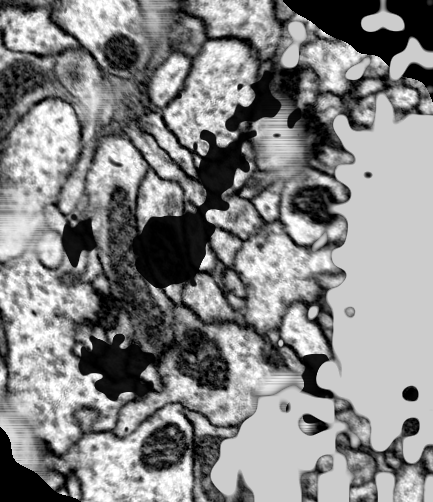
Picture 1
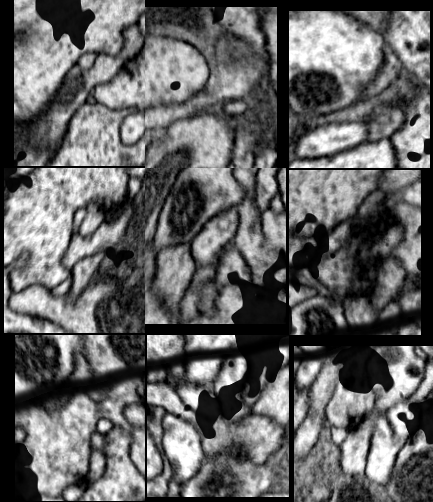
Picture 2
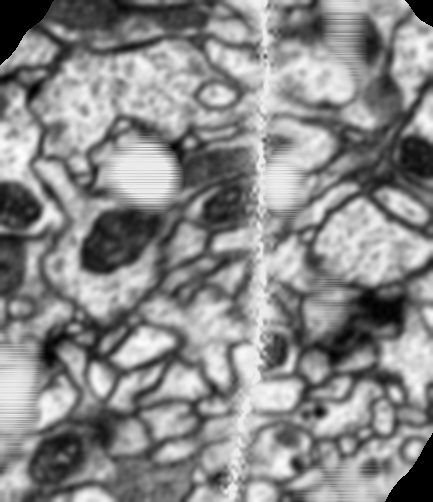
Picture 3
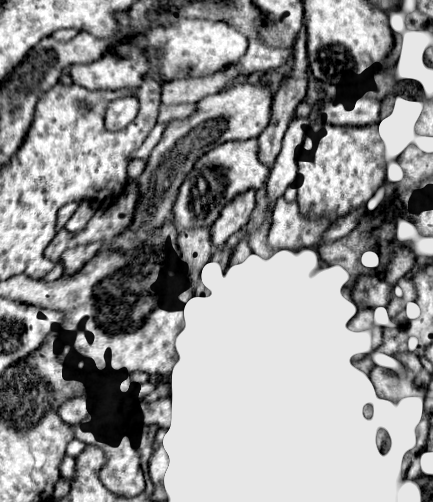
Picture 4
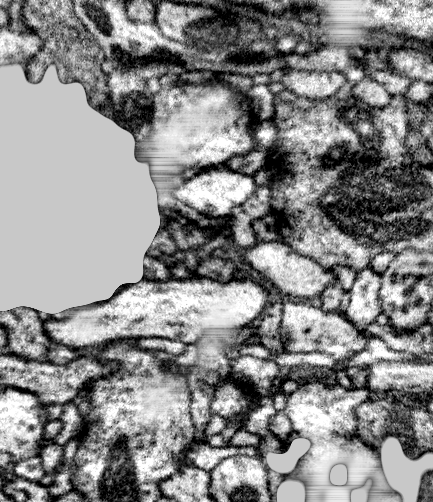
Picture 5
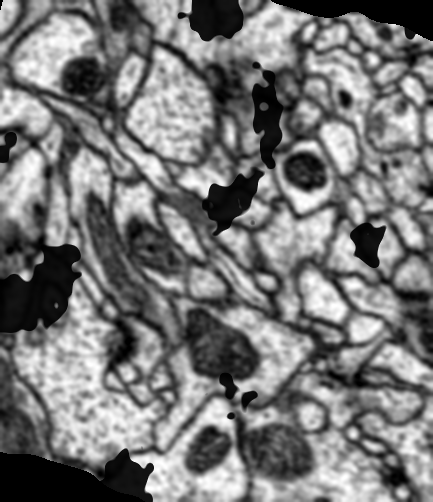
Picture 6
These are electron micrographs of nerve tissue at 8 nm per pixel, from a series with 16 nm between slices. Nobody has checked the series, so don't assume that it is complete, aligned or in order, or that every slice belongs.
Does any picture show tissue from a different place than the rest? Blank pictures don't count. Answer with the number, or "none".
5

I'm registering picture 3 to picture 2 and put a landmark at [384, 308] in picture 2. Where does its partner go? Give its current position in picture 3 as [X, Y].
[339, 375]

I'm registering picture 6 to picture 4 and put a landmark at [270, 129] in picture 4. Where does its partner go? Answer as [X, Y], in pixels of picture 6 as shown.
[111, 163]

